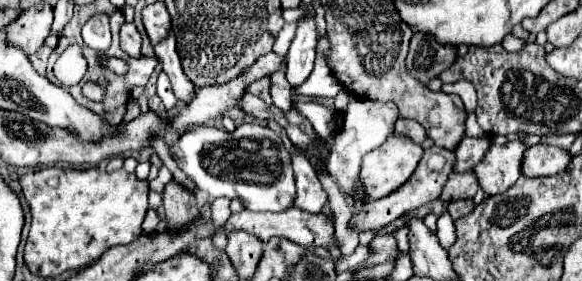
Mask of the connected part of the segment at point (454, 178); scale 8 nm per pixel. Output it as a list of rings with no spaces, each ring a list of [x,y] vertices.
[[[473,171],[451,173],[439,199],[445,203],[449,203],[451,199],[471,199],[477,193],[477,189],[479,189],[479,183],[477,183]]]

